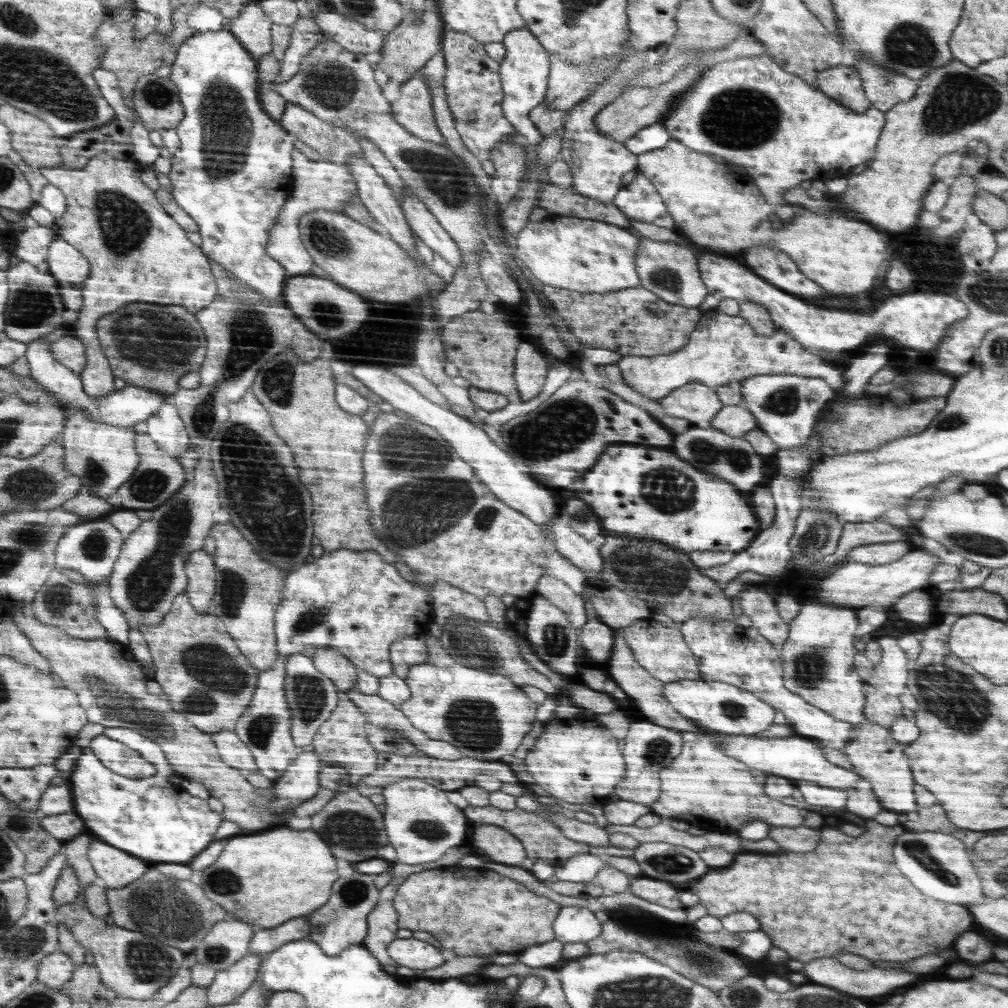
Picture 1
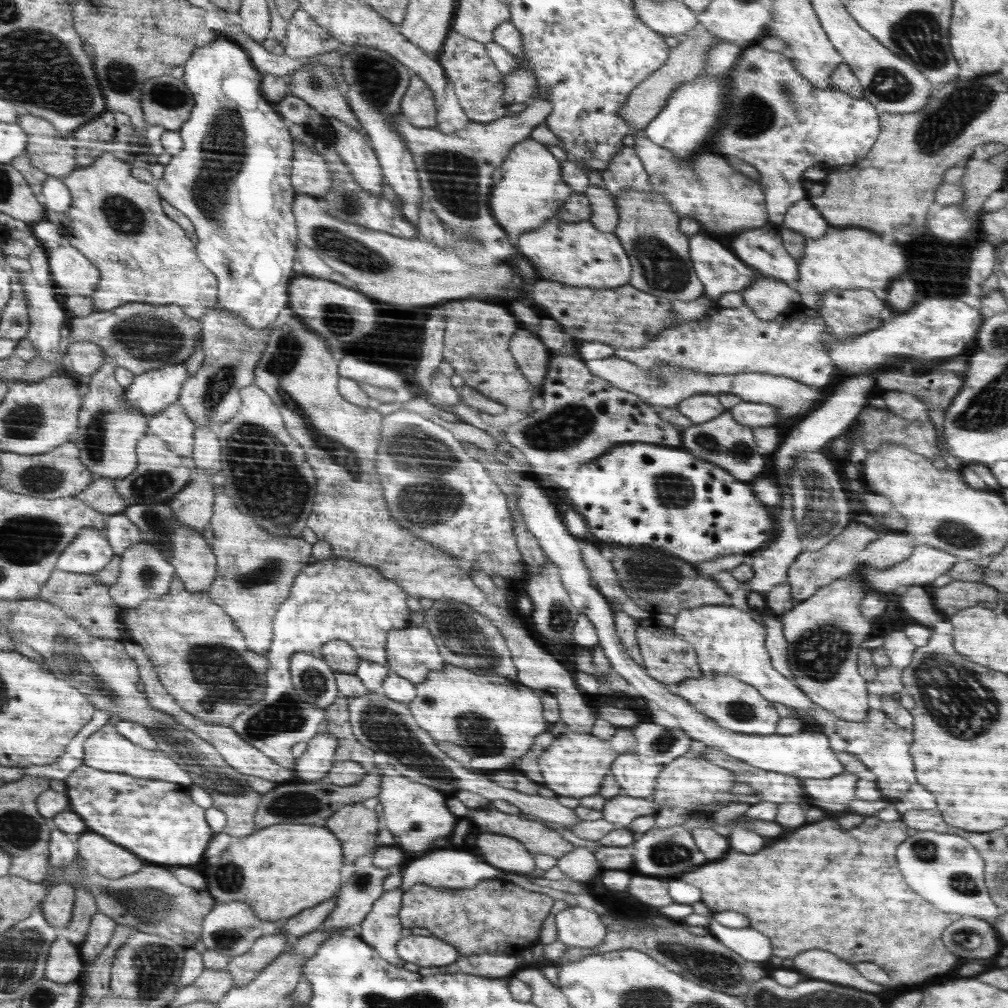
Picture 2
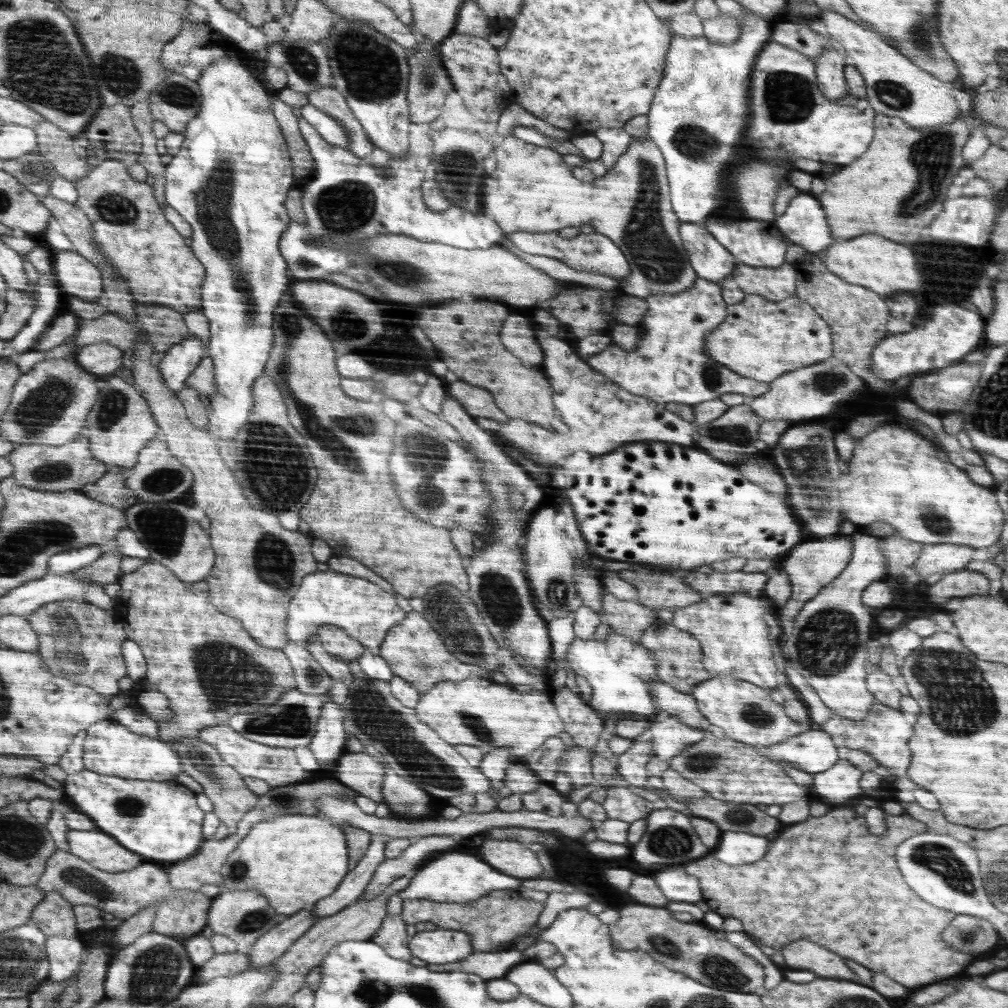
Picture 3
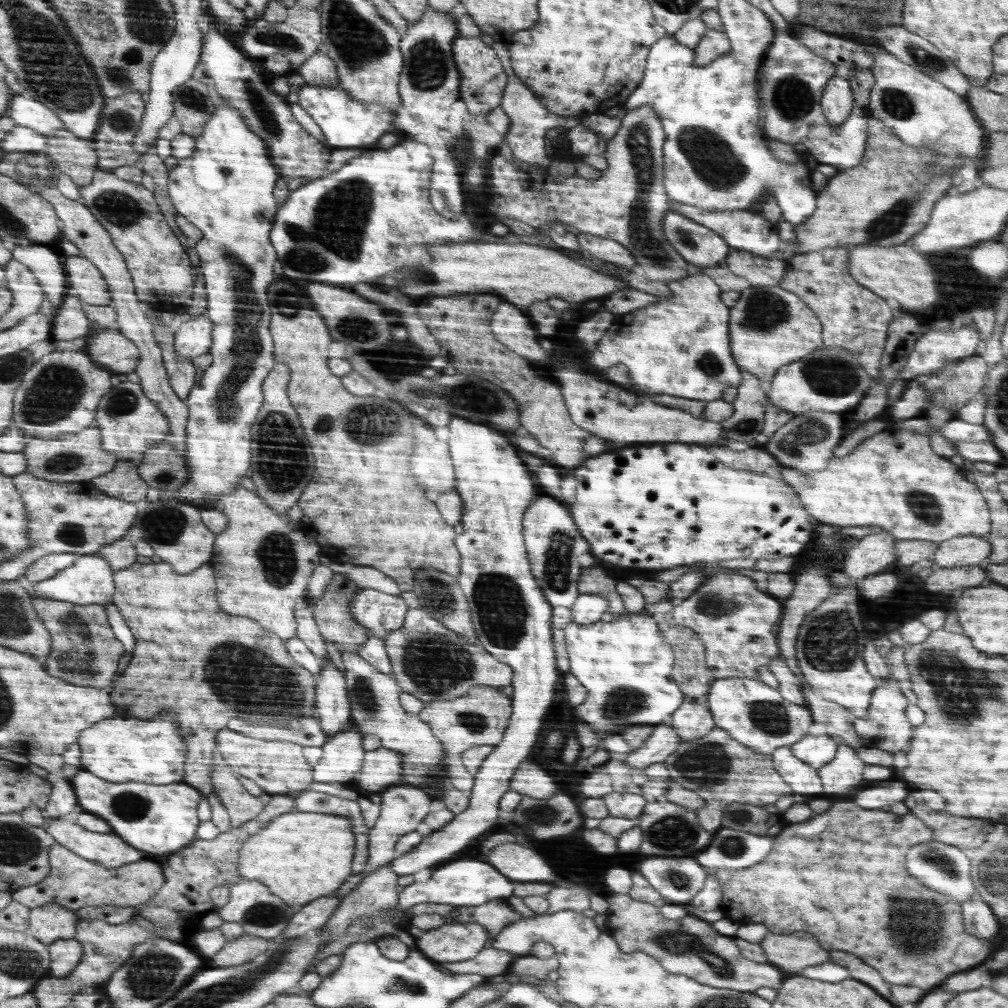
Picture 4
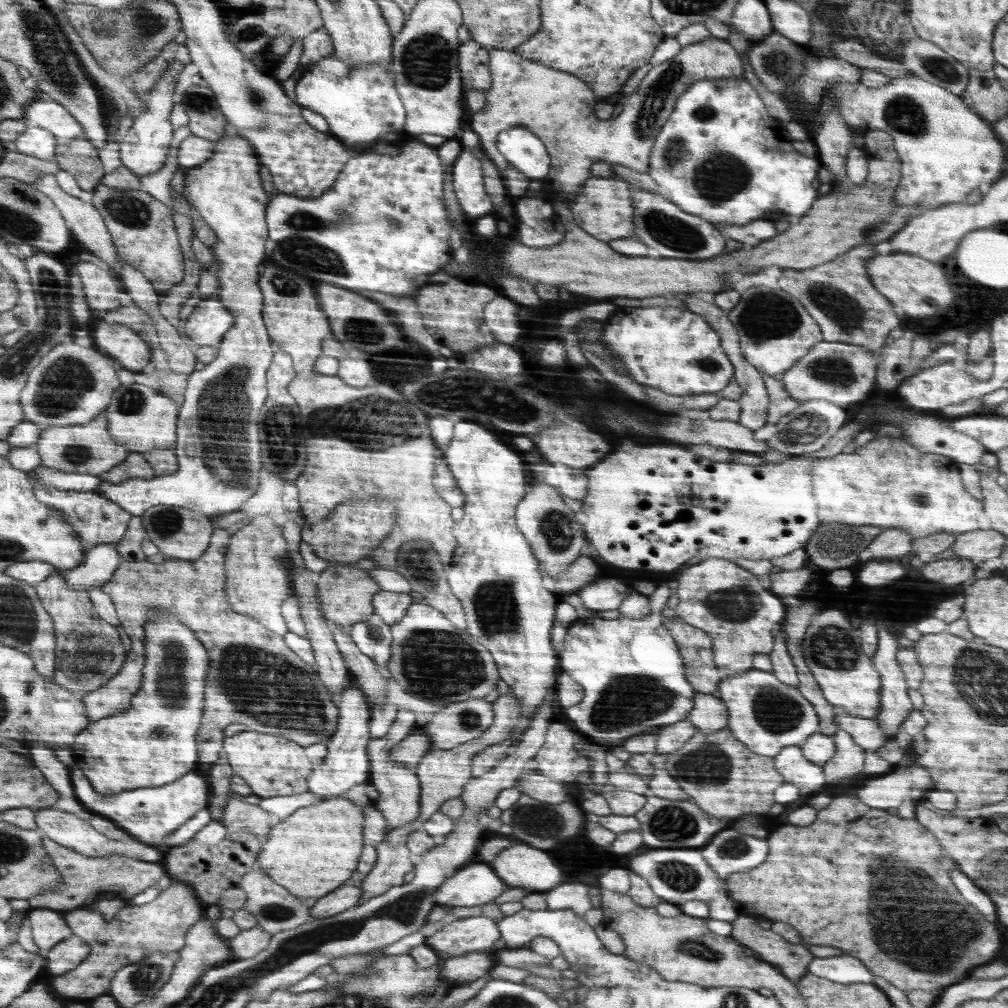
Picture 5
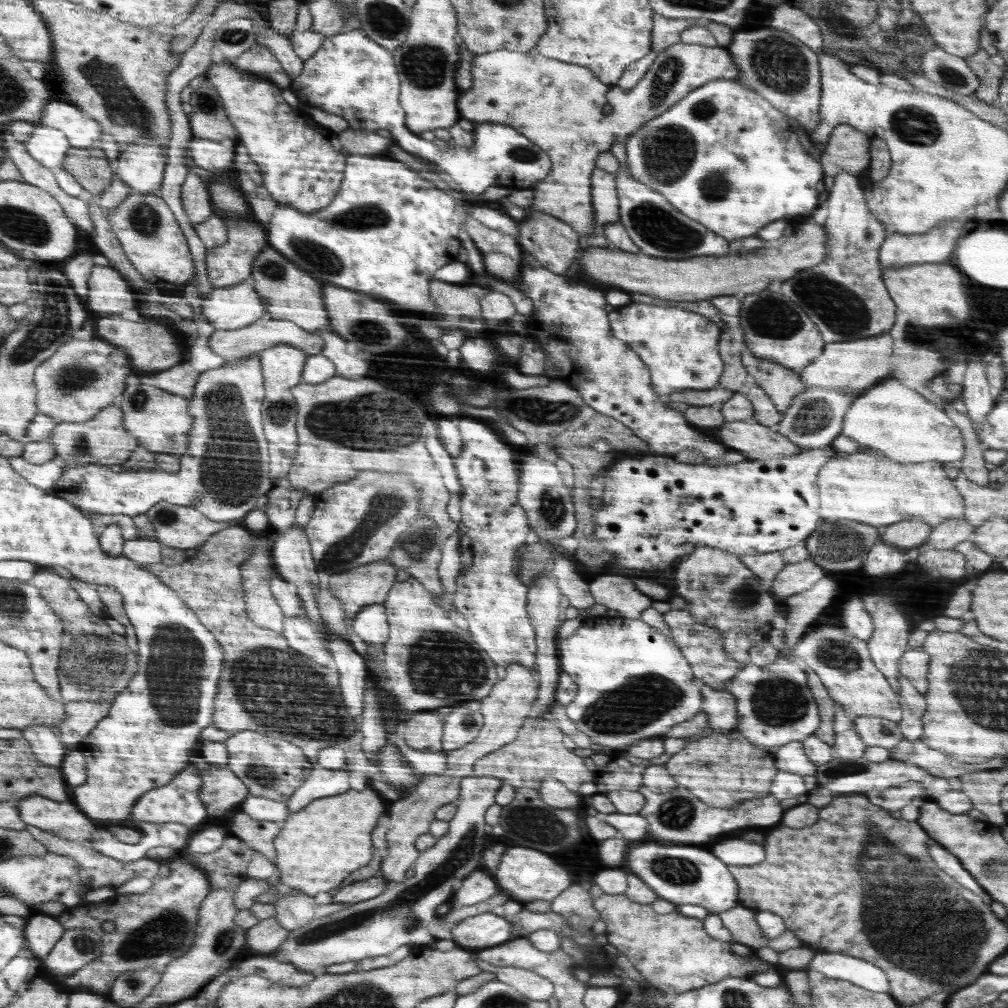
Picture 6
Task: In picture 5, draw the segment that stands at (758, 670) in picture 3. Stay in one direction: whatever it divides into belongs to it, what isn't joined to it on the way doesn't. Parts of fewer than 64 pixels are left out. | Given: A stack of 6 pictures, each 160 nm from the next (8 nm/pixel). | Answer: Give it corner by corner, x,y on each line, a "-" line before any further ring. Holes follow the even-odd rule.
702,559
694,565
684,565
680,568
676,595
679,598
678,606
674,609
676,616
686,624
706,631
714,640
713,655
715,665
726,674
737,675
752,669
754,654
768,654
773,651
775,637
772,628
785,620
786,602
762,587
762,581
755,574
746,570
736,561
726,559

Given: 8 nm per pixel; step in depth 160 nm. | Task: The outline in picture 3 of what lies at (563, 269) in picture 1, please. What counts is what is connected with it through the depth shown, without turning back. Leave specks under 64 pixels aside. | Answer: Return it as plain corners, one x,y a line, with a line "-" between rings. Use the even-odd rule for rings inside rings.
556,230
550,232
513,232
506,235
522,252
531,255
551,256
578,270
605,274
619,281
632,272
632,265
622,249
602,233
585,234
579,232
574,238
561,236
561,233

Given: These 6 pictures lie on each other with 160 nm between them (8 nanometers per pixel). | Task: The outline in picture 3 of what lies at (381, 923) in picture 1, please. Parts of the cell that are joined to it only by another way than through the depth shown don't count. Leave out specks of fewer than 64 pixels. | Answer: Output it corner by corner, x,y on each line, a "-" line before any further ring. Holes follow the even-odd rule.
394,894
389,897
386,916
377,935
372,940
391,957
398,960
410,961
409,936
406,932
407,925
402,918
403,899

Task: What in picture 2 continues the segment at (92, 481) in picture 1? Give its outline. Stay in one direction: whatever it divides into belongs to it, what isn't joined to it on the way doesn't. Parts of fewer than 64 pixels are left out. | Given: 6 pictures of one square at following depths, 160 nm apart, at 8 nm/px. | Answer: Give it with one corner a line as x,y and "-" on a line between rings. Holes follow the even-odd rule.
104,151
92,164
75,168
62,180
72,197
70,208
64,212
67,224
61,226
65,244
73,245
102,268
102,284
98,284
98,290
90,296
94,313
114,310
128,303
178,304
186,314
198,320
211,312
217,304
216,274
196,258
194,244
185,229
164,211
160,193
151,183
138,180
132,174
130,163
111,151
-
110,358
90,378
86,386
85,403
81,406
80,422
71,442
80,446
81,461
90,472
93,480
102,477
122,480
132,475
137,468
138,441
147,434
148,418
138,409
127,407
125,388
115,380
116,364

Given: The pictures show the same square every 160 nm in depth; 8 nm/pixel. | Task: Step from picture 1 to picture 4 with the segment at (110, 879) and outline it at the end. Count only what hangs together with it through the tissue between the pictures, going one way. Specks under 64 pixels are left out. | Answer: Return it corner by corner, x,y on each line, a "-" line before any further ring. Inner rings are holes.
66,818
46,821
42,828
56,843
68,848
77,856
106,868
125,867
144,858
144,852
128,846
122,837
110,833
91,832

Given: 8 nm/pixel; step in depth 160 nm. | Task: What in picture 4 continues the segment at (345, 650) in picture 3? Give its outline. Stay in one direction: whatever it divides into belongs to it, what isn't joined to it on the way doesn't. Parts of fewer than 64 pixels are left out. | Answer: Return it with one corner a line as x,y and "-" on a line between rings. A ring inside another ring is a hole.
342,573
333,574
333,582
326,591
325,595
322,595
320,599
314,601
314,607
311,607
313,611
313,617
316,621
319,633
325,638
333,642
339,651
351,650
356,651
364,644
367,639
367,632
363,626
360,626
358,622
354,620
351,615
350,603
353,596
361,589
356,586
346,575

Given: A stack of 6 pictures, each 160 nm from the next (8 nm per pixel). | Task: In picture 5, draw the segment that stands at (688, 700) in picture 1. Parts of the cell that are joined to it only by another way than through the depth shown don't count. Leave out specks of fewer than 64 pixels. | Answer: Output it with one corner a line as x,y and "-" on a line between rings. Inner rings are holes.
752,668
737,675
728,676
718,685
718,696
729,712
727,728
756,754
775,757
786,745
802,746
811,734
819,732
819,718
813,704
800,694
797,687
781,683
773,672

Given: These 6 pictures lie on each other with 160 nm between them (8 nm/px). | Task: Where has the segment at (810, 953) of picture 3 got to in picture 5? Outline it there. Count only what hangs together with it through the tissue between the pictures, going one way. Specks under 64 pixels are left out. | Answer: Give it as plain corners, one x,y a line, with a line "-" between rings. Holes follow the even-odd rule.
738,916
732,922
729,937
744,947
752,948
756,954
760,952
766,962
780,966
780,972
794,984
809,972
806,968
814,960
814,956
804,946
790,944
782,936
758,928
756,920
750,916

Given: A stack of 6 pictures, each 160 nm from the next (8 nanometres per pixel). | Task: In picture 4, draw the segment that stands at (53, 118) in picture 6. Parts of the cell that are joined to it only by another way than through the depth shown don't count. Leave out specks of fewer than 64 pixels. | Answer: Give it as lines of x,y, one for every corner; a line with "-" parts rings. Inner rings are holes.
22,94
14,96
14,104
10,104
8,116
15,120
16,125
25,126
43,135
54,134
64,128
61,118
58,118
50,108
32,100
32,96

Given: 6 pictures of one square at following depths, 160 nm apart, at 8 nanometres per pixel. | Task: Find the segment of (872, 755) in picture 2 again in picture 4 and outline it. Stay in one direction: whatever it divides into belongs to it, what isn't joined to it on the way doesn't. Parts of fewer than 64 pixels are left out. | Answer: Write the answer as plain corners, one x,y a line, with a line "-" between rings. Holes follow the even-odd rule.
891,674
882,682
878,682
871,696
867,716
855,718
853,721
857,735
863,738
864,744
870,744
866,748
882,748
888,752
906,752
906,742
910,740
910,732
912,732
912,723
906,720
905,710
908,705
908,699
902,692
901,682

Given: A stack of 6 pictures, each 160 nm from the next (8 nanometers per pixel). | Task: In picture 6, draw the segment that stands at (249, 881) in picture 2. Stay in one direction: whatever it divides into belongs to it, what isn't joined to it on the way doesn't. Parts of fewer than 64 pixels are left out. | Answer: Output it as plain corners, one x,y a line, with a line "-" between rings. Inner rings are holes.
370,785
361,792
348,790
338,796
318,798
290,815
276,838
278,879
285,889
298,889
315,896
336,888
348,874
372,862
373,831
386,814
381,797

